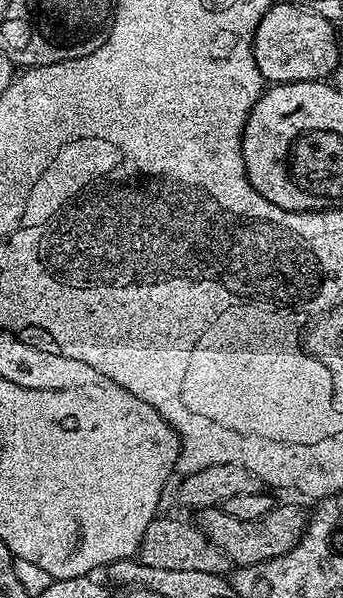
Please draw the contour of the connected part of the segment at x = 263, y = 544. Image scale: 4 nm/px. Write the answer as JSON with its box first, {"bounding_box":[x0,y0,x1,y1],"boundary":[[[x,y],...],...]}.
{"bounding_box":[193,504,308,565],"boundary":[[[283,504],[273,506],[269,514],[265,514],[256,520],[242,520],[233,518],[223,512],[222,507],[201,508],[194,513],[193,523],[200,528],[218,548],[227,555],[232,565],[260,564],[266,560],[277,558],[289,550],[301,538],[303,529],[307,527],[308,517],[295,504]]]}

